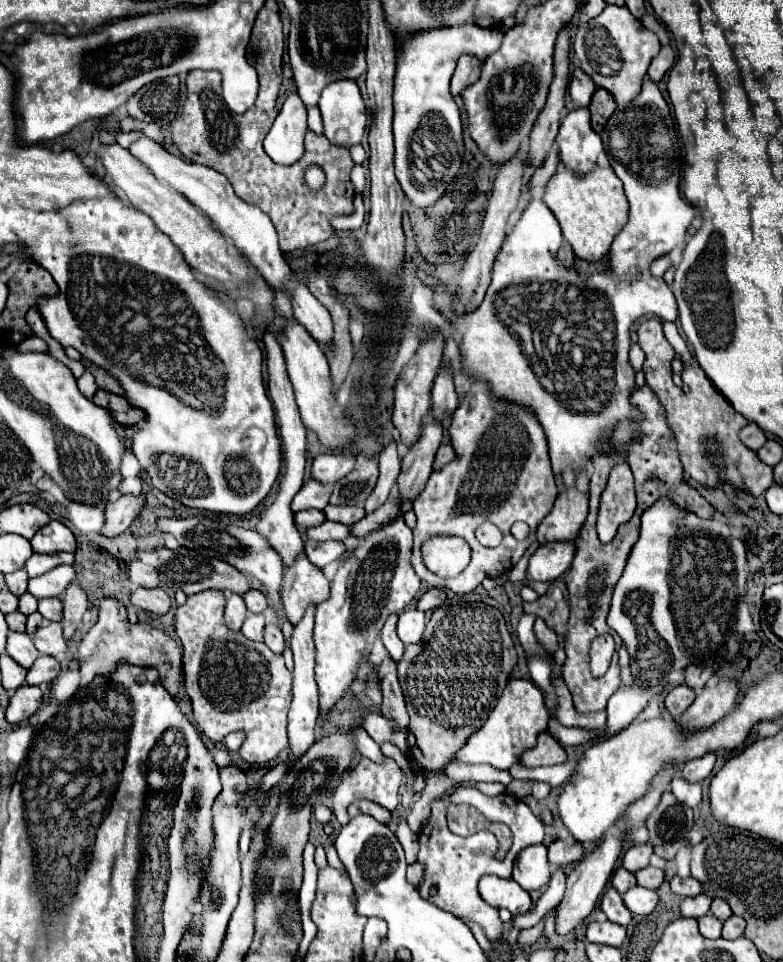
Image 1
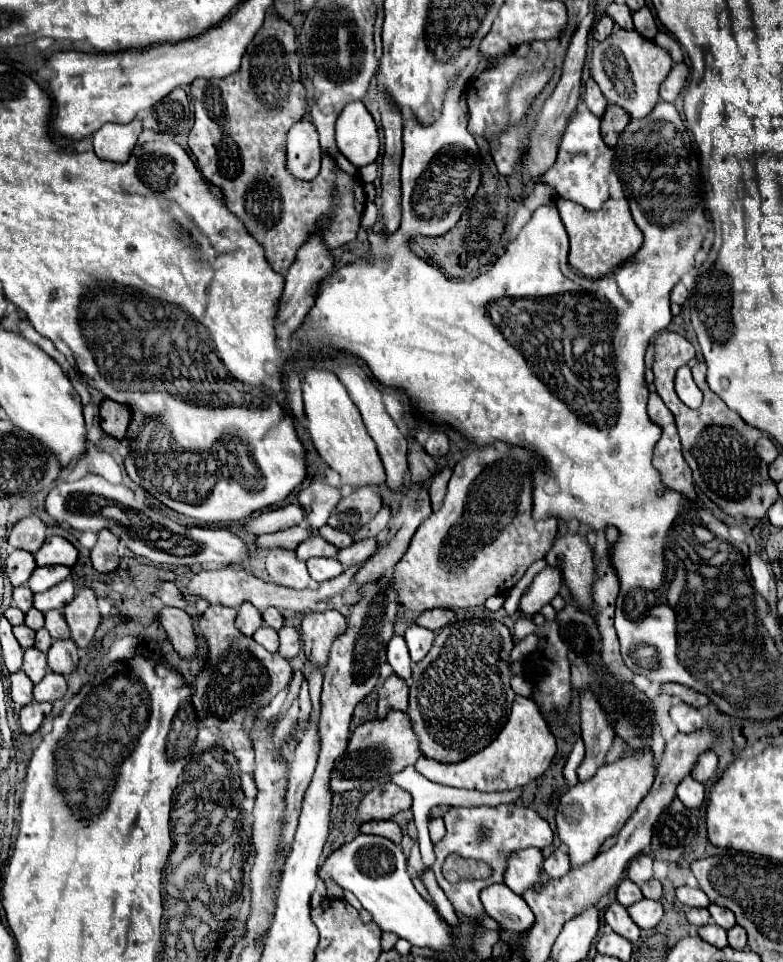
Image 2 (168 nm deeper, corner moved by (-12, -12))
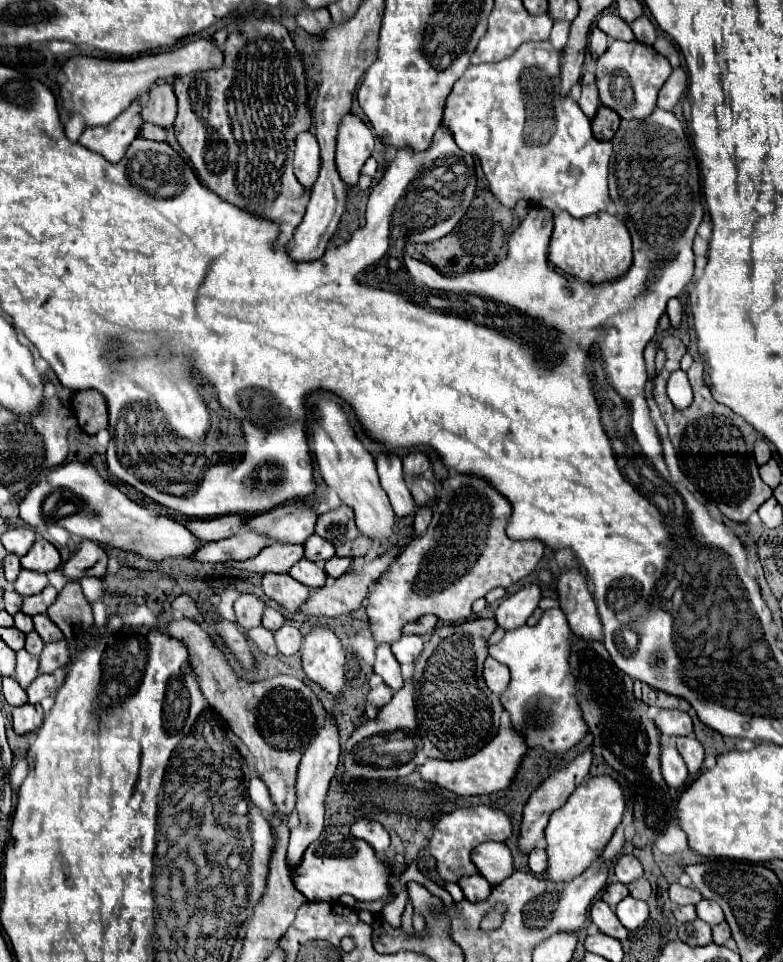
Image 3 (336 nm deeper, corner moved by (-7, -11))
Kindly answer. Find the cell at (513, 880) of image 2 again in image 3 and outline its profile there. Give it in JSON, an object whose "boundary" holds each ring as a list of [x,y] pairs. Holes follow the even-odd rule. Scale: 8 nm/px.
{"boundary":[[[484,842],[476,846],[472,860],[492,886],[498,886],[514,872],[514,856],[504,842]]]}

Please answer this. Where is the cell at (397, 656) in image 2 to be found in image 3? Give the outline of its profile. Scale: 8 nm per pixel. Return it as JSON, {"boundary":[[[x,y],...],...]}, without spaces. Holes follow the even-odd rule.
{"boundary":[[[380,644],[376,648],[376,662],[374,662],[374,672],[384,678],[384,682],[392,690],[400,690],[404,684],[404,678],[400,674],[400,662],[394,658],[392,650],[388,644]]]}

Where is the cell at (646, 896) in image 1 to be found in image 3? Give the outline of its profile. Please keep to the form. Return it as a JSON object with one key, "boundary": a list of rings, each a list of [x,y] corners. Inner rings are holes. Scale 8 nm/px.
{"boundary":[[[632,896],[624,898],[618,906],[616,906],[616,916],[620,918],[620,922],[628,928],[628,930],[636,930],[640,928],[646,918],[648,918],[648,904],[644,900],[636,900]]]}

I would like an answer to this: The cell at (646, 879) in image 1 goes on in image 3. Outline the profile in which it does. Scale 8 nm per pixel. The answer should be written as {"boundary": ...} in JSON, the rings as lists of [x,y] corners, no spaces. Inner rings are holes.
{"boundary":[[[644,876],[638,878],[636,882],[628,884],[628,890],[630,890],[630,896],[634,896],[634,898],[638,898],[638,900],[648,900],[650,894],[652,894],[650,882],[648,882]]]}

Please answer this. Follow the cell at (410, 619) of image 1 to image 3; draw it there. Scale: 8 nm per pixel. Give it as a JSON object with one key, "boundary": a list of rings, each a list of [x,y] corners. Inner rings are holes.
{"boundary":[[[402,634],[400,640],[392,644],[392,652],[400,664],[412,664],[422,652],[422,638],[416,634]]]}

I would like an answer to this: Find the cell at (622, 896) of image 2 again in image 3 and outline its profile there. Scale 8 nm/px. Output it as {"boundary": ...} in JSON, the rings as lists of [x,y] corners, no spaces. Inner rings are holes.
{"boundary":[[[612,882],[612,884],[606,886],[606,890],[604,890],[604,894],[602,894],[602,900],[604,900],[610,908],[614,908],[614,906],[616,906],[620,900],[624,900],[628,894],[630,894],[630,892],[628,892],[628,888],[626,888],[624,884]]]}

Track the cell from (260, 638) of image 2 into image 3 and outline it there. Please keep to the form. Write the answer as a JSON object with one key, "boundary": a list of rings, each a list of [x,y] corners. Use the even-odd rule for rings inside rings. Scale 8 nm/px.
{"boundary":[[[256,626],[256,628],[248,630],[246,634],[248,634],[248,638],[250,638],[252,642],[258,644],[258,648],[260,648],[264,654],[270,654],[270,656],[276,656],[276,654],[278,654],[276,644],[274,644],[274,636],[272,636],[272,632],[266,630],[264,626]]]}

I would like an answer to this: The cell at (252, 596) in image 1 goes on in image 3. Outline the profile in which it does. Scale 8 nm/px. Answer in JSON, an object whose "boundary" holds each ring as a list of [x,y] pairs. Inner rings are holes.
{"boundary":[[[266,608],[264,610],[264,614],[262,614],[262,626],[264,628],[268,628],[268,630],[272,630],[272,632],[276,632],[282,624],[286,624],[286,618],[284,618],[284,614],[280,612],[280,610],[276,610],[276,608]]]}

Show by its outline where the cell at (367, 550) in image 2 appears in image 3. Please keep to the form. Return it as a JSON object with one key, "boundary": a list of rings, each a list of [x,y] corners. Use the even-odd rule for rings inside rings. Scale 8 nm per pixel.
{"boundary":[[[334,556],[334,558],[330,558],[328,562],[326,562],[326,574],[328,576],[332,576],[332,578],[338,578],[340,574],[344,574],[344,572],[348,572],[348,568],[350,568],[350,564],[352,564],[352,558],[340,558],[340,556]]]}

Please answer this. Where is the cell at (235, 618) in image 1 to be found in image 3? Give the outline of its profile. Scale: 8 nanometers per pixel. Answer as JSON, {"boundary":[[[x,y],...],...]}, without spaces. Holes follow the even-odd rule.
{"boundary":[[[240,594],[238,600],[234,602],[236,610],[236,624],[240,626],[242,632],[248,632],[250,628],[260,626],[260,618],[264,612],[266,604],[260,596],[256,594]]]}

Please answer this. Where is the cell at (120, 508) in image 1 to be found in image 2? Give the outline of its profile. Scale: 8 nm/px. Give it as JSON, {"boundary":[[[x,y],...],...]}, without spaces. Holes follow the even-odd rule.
{"boundary":[[[107,529],[97,533],[97,543],[91,549],[91,565],[95,571],[109,573],[117,569],[117,543],[117,537],[113,537]]]}

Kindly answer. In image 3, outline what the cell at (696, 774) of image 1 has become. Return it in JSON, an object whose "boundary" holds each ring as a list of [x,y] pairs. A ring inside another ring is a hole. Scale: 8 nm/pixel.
{"boundary":[[[684,736],[684,738],[676,738],[678,744],[678,752],[684,758],[688,772],[694,776],[700,772],[702,762],[704,762],[704,748],[702,744],[694,738],[694,736]]]}

